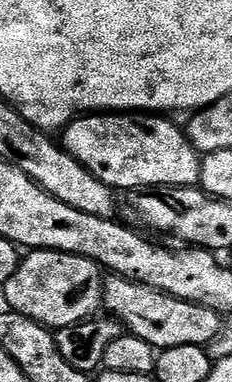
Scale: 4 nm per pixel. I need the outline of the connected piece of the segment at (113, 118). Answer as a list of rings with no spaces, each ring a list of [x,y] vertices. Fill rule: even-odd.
[[[92,112],[87,116],[77,116],[68,123],[67,126],[63,127],[62,135],[64,134],[64,139],[62,139],[62,145],[69,154],[79,160],[79,162],[86,167],[92,175],[98,180],[102,180],[102,184],[106,184],[113,191],[119,192],[119,190],[124,190],[123,192],[135,192],[138,190],[143,190],[145,188],[151,188],[153,186],[196,186],[200,180],[200,163],[202,161],[201,155],[192,147],[191,142],[188,140],[187,133],[183,129],[180,130],[172,122],[167,122],[167,117],[164,116],[141,116],[136,112]]]

